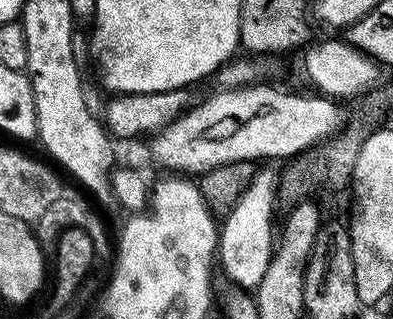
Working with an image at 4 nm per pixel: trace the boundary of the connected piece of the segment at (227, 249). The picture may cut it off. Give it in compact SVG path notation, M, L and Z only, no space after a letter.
M262 166L255 171L252 182L244 190L244 194L236 202L232 211L225 213L220 224L220 235L218 237L218 247L216 249L217 259L221 262L222 272L231 280L231 285L242 290L257 289L258 284L264 278L264 270L268 270L270 258L274 254L276 247L276 224L274 228L274 204L278 197L278 178L280 172L274 166Z

